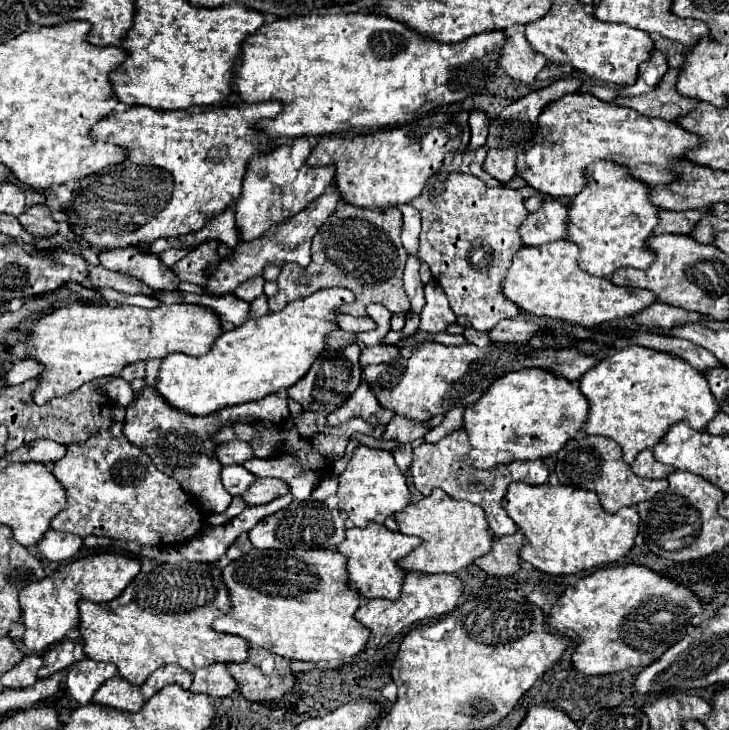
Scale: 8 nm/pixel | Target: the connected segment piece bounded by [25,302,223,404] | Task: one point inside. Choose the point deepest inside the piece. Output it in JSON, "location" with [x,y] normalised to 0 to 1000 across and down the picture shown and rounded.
{"location":[108,468]}

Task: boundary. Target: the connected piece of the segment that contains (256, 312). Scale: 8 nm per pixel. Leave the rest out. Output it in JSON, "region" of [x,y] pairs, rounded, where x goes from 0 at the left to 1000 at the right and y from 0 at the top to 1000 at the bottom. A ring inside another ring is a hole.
{"region":[[[358,403],[353,411],[344,414],[344,433],[353,436],[353,433],[361,433],[366,427],[369,427],[369,422],[366,422],[366,405]]]}

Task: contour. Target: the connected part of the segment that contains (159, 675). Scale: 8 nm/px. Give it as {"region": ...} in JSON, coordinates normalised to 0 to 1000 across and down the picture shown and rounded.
{"region":[[[229,910],[229,912],[221,912],[218,918],[213,918],[202,934],[193,940],[193,948],[199,956],[207,956],[210,951],[215,951],[221,942],[226,942],[229,937],[246,937],[251,945],[259,945],[262,940],[262,921],[251,918],[248,912],[243,910]]]}

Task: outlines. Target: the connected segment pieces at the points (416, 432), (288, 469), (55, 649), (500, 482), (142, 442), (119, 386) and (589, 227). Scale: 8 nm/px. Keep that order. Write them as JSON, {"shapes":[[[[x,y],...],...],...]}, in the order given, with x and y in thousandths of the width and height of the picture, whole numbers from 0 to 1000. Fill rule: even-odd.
{"shapes":[[[[542,567],[539,575],[531,581],[525,603],[545,603],[556,608],[567,605],[569,600],[580,600],[586,592],[588,592],[588,578],[564,578],[564,573]]],[[[344,627],[333,633],[333,641],[355,655],[385,655],[388,660],[394,660],[394,666],[399,666],[399,679],[407,685],[421,685],[440,658],[438,649],[416,644],[407,627]]],[[[84,877],[73,882],[56,901],[59,901],[59,912],[53,915],[53,929],[64,929],[81,918],[89,918],[100,910],[100,879]]],[[[624,589],[616,597],[610,597],[599,608],[578,608],[567,616],[567,633],[564,633],[564,652],[569,668],[588,679],[597,668],[605,668],[610,677],[616,677],[624,685],[641,685],[649,690],[657,690],[665,699],[665,710],[671,718],[671,726],[679,734],[706,732],[709,721],[706,715],[693,704],[693,696],[687,693],[687,685],[693,679],[693,671],[701,660],[720,660],[720,663],[748,663],[753,658],[753,641],[745,630],[734,633],[704,633],[695,638],[679,638],[679,644],[652,644],[649,638],[638,636],[638,625],[643,622],[643,600],[641,592]]],[[[199,529],[196,542],[185,545],[174,556],[171,578],[169,578],[169,592],[171,600],[199,616],[204,627],[213,633],[224,649],[240,655],[257,677],[262,677],[276,693],[278,701],[309,701],[317,690],[317,677],[306,668],[300,649],[303,649],[303,636],[295,627],[295,605],[287,603],[289,595],[300,589],[306,578],[374,578],[385,581],[396,570],[394,559],[394,545],[385,540],[369,540],[366,545],[358,545],[355,551],[339,551],[333,556],[314,556],[306,559],[303,564],[295,564],[289,570],[273,573],[262,570],[246,562],[237,562],[210,532]]],[[[169,518],[150,521],[150,529],[139,529],[136,537],[147,540],[158,553],[166,553],[166,556],[174,556],[182,548],[182,534],[177,523],[171,523]]],[[[816,222],[802,233],[805,255],[778,279],[778,329],[794,337],[794,367],[835,381],[846,367],[885,367],[896,359],[896,345],[888,340],[888,326],[901,310],[901,285],[890,274],[890,260],[882,249],[863,241],[844,222]]]]}

